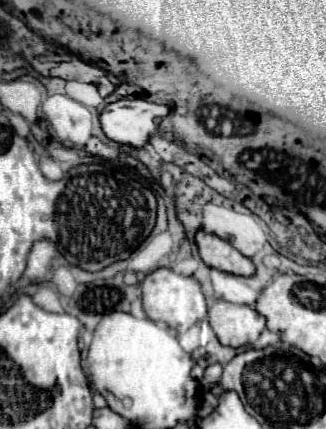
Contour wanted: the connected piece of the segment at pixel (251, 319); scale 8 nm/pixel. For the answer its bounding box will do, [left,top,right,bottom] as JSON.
[209,300,265,346]

